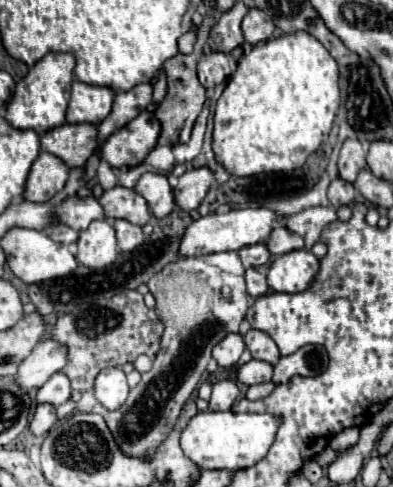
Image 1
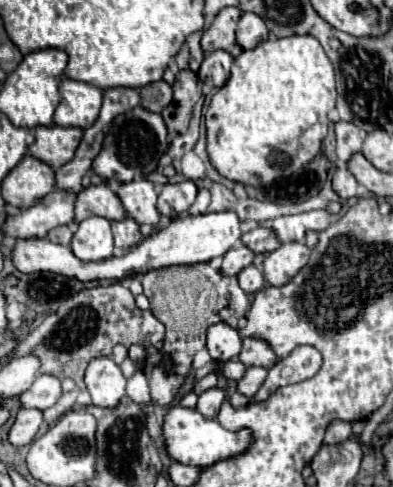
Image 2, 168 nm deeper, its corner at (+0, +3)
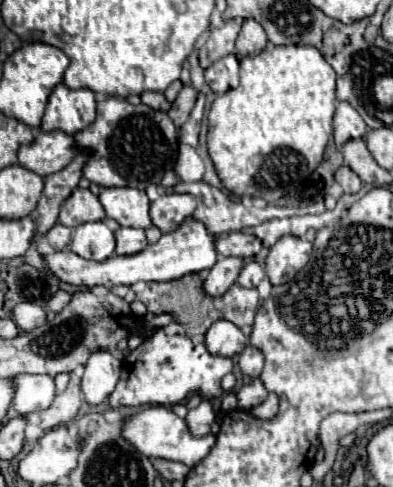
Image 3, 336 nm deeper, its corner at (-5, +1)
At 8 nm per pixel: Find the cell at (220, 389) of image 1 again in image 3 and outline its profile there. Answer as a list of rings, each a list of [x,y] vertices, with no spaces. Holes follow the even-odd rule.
[[[203,399],[185,417],[185,423],[187,423],[193,437],[205,437],[213,425],[213,421],[215,421],[215,409],[207,399]]]

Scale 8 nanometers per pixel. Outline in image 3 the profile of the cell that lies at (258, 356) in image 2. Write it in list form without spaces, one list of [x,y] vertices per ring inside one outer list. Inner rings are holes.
[[[247,345],[245,351],[239,355],[239,367],[241,367],[243,375],[259,377],[261,369],[263,369],[263,353],[259,349]]]

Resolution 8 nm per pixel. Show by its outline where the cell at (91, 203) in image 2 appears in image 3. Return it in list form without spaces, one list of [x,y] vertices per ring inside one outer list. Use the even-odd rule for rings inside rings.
[[[77,187],[61,205],[59,211],[59,223],[65,227],[79,227],[89,221],[103,221],[105,211],[99,203],[97,195],[93,195],[89,189]]]

